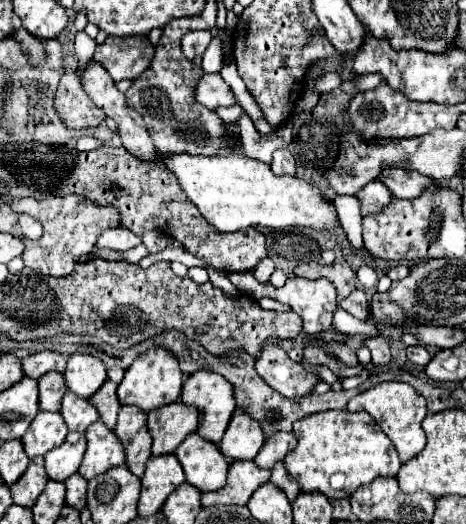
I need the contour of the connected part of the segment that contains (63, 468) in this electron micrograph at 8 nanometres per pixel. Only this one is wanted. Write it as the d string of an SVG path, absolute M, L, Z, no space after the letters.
M70 432L62 446L50 450L46 458L46 474L50 480L64 482L68 476L78 472L82 456L86 452L86 438L82 432Z

